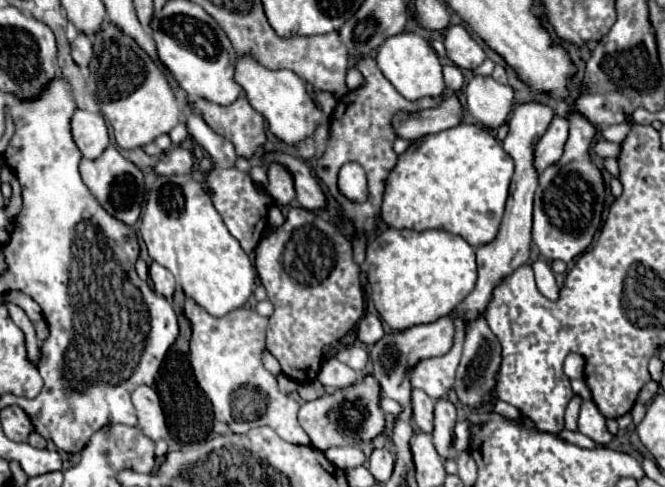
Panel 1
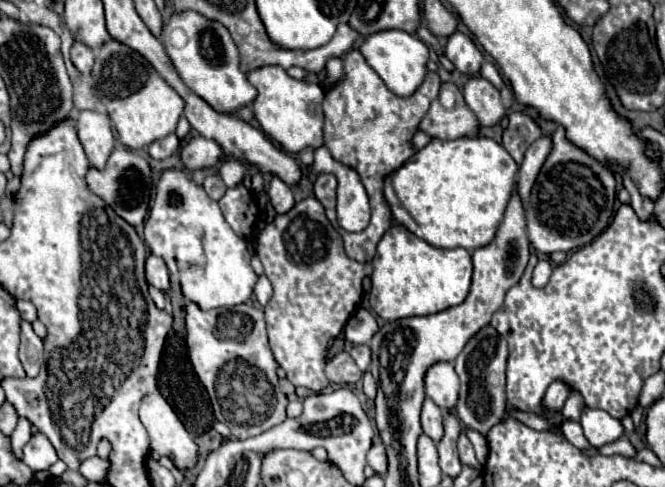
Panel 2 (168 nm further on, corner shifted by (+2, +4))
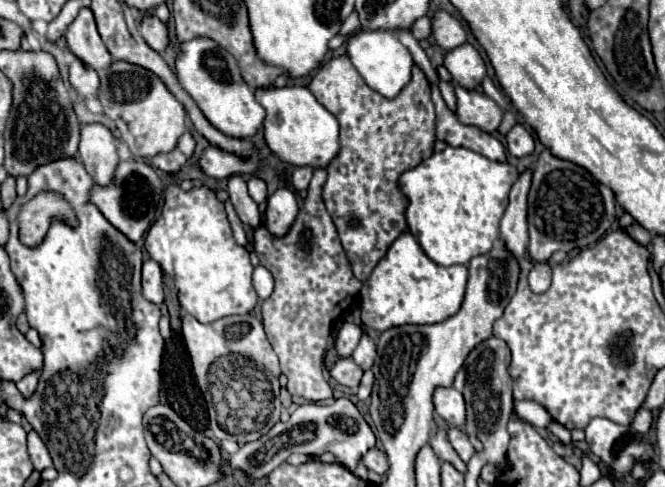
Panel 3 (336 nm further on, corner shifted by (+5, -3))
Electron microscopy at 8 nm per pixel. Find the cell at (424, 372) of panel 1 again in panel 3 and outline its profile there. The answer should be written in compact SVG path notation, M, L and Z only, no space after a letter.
M438 386L434 390L434 410L438 416L442 416L448 424L454 426L464 426L464 398L456 388L446 388L446 386Z

